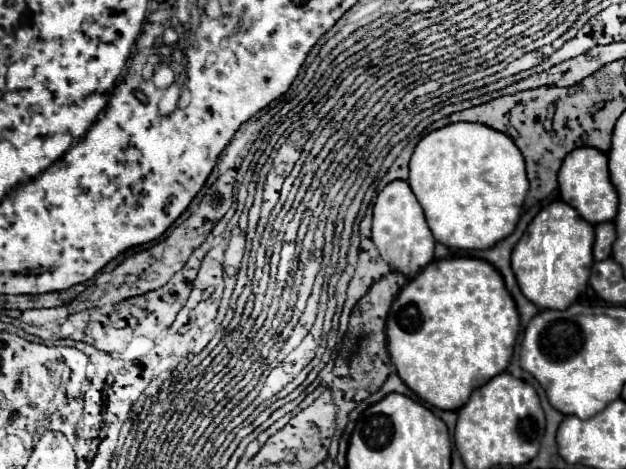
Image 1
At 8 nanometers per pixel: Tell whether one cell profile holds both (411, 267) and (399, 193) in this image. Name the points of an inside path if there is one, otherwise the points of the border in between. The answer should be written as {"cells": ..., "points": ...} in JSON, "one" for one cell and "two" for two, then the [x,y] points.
{"cells":"one","points":[[407,267],[402,217]]}

